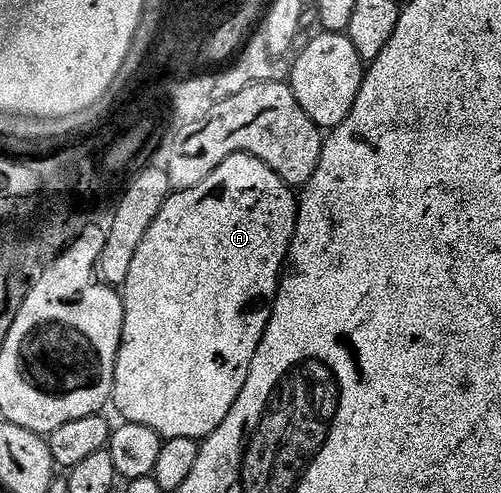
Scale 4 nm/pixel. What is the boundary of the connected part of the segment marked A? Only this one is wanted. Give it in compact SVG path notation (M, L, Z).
M235 153L230 155L230 159L226 159L221 165L214 170L208 178L202 183L198 183L189 189L182 189L173 192L166 199L166 203L158 211L158 215L154 219L154 223L150 223L150 231L146 231L146 235L142 239L142 243L138 246L138 252L134 254L134 263L130 263L130 275L126 275L122 286L122 296L124 299L124 326L122 327L122 339L120 340L120 350L116 356L116 366L114 367L114 387L110 398L111 404L116 404L116 409L121 413L123 420L127 423L138 423L142 427L150 427L150 431L154 431L162 439L190 439L191 441L200 441L206 438L217 429L222 423L222 419L226 419L226 415L230 415L230 407L234 407L234 403L238 399L238 395L242 395L242 387L246 387L246 375L250 375L250 363L254 363L254 351L258 351L258 343L262 343L266 327L270 323L270 315L272 314L272 305L276 302L276 292L282 280L282 274L286 268L288 260L288 248L292 245L292 236L296 230L296 210L298 208L298 197L294 192L293 186L287 185L279 175L270 167L266 167L266 163L262 163L262 159L251 157L248 153Z

